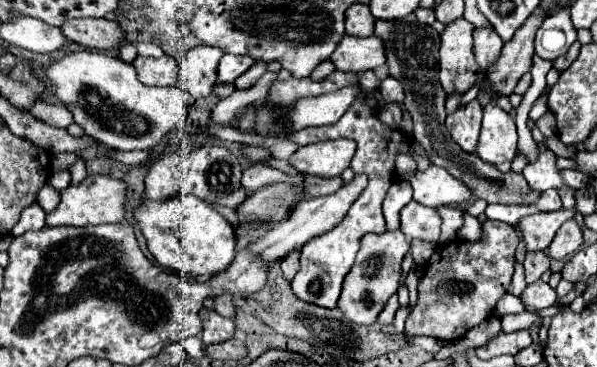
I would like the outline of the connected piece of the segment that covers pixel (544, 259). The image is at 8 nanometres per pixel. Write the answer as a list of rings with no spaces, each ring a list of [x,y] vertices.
[[[533,251],[527,253],[525,257],[525,281],[533,283],[537,279],[541,279],[541,275],[549,271],[549,257],[545,255],[545,251]]]

